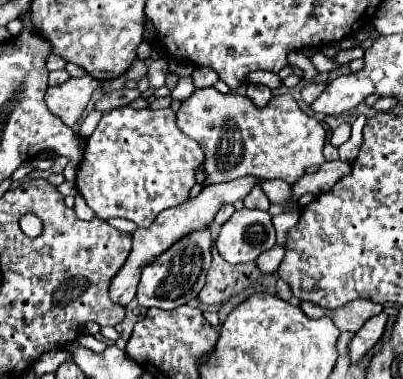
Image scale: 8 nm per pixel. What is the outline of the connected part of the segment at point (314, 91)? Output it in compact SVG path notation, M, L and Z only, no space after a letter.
M308 83L308 85L302 89L302 99L310 105L310 103L324 91L324 87L326 87L326 85L322 85L322 83Z

